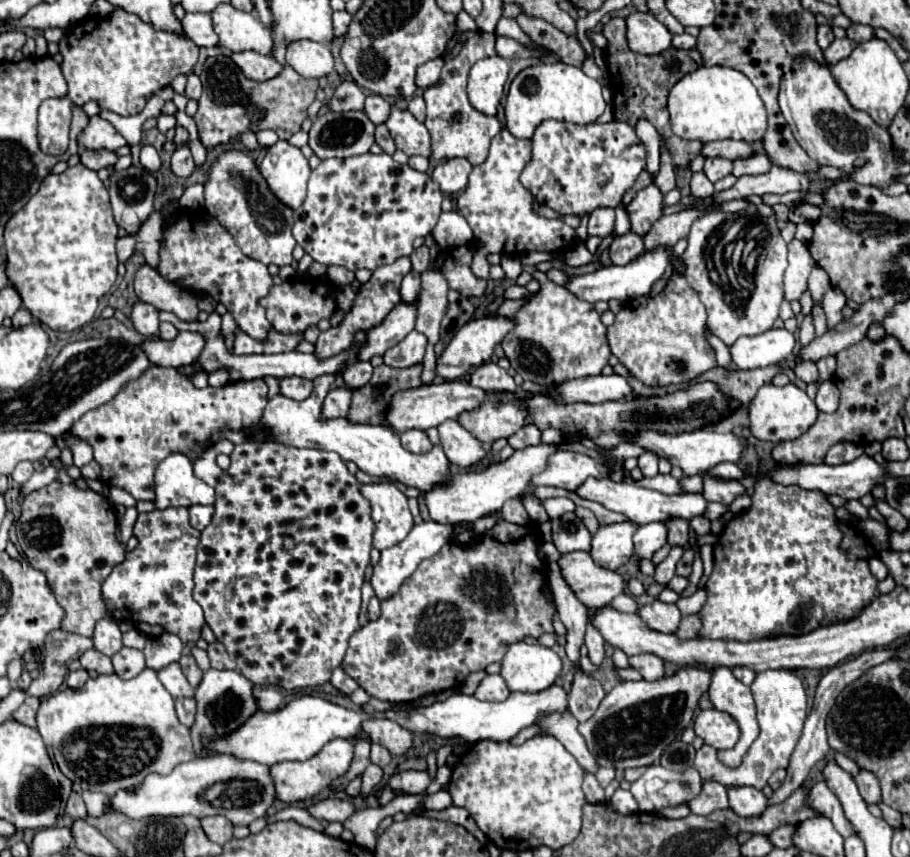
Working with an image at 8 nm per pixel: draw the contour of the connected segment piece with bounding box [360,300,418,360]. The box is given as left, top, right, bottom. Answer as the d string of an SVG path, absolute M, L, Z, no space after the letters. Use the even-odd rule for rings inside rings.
M418 300L414 302L400 302L386 318L380 328L372 328L372 332L366 332L368 336L368 348L360 352L360 360L370 360L372 356L384 356L384 352L392 346L396 346L408 332L414 330L418 312Z

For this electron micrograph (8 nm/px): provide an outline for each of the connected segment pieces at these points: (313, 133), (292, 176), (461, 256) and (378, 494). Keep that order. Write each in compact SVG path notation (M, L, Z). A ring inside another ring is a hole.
M326 112L310 128L310 148L322 160L370 152L374 124L364 112Z
M278 140L268 148L260 162L260 172L280 202L294 210L300 208L306 196L306 182L310 178L310 166L300 148L286 140Z
M468 246L452 248L444 254L442 274L448 280L448 286L460 292L462 296L482 296L486 290L486 280L480 280L470 270L472 250Z
M394 482L362 484L360 492L372 504L372 520L376 524L374 548L384 550L402 542L412 530L414 520L408 510L408 500L398 486Z

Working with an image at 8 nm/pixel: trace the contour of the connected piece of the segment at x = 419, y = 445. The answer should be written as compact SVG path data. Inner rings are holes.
M422 430L402 432L402 434L400 434L400 440L402 440L402 446L404 446L408 452L414 452L414 454L426 454L426 452L432 450L432 442L428 440L426 432L422 432Z

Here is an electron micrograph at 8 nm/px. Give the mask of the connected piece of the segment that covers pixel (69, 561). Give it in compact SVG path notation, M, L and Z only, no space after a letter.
M54 480L24 498L22 514L8 536L30 566L44 572L56 602L64 608L60 628L66 632L92 636L96 620L106 616L100 586L112 568L124 562L124 548L118 544L114 530L112 504L94 490L84 492L74 484Z

